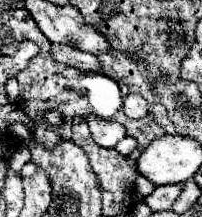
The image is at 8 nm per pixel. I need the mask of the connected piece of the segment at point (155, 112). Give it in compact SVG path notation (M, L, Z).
M150 103L150 117L158 123L158 125L162 125L164 129L166 129L166 133L176 133L176 129L174 129L174 123L168 119L168 111L162 107L162 105L154 105L154 103Z

